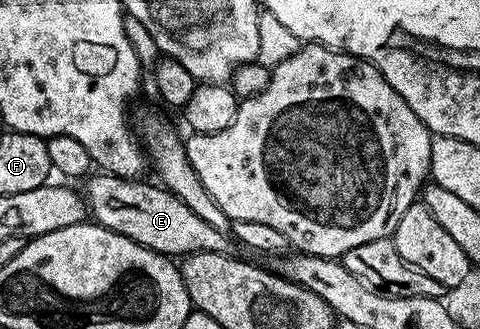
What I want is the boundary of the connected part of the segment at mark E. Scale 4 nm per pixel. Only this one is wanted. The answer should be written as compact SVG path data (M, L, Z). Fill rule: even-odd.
M97 175L101 176L88 177L89 185L83 188L83 195L92 219L102 228L110 228L144 248L170 258L184 258L195 252L230 251L230 237L225 237L218 225L199 218L195 210L188 208L179 197L172 196L164 186L158 186L156 183L144 184L144 179L141 178Z

